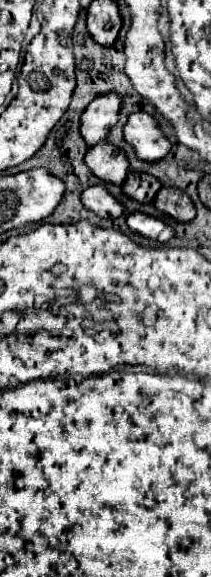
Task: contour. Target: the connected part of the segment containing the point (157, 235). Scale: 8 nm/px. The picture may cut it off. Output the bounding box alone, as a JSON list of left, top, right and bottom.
[127,213,175,243]

